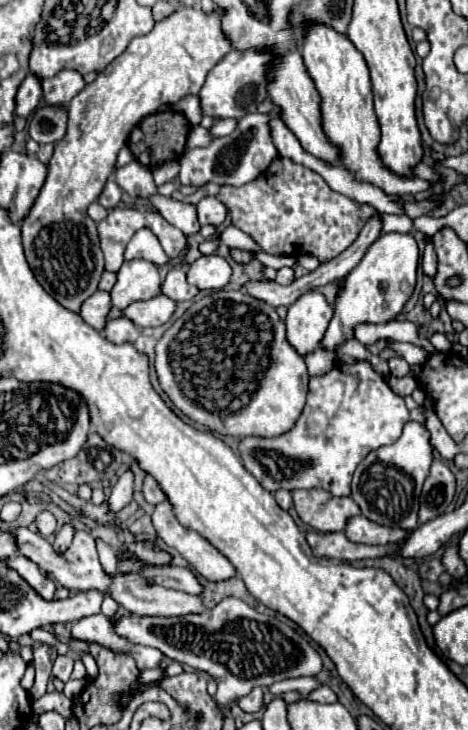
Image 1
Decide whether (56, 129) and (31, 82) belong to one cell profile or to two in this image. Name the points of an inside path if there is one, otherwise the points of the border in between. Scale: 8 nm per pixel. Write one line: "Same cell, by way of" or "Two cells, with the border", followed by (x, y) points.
Two cells, with the border (28, 120), (29, 117), (37, 110), (37, 107), (39, 107), (42, 103)

